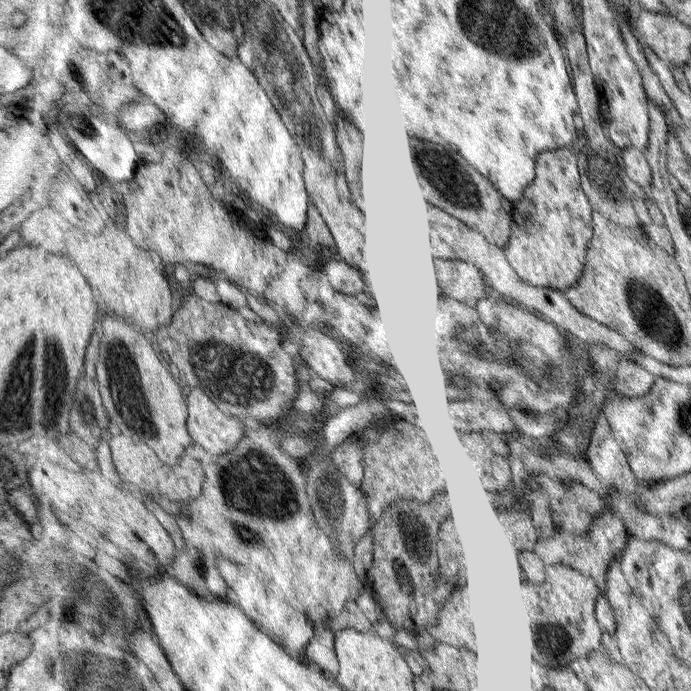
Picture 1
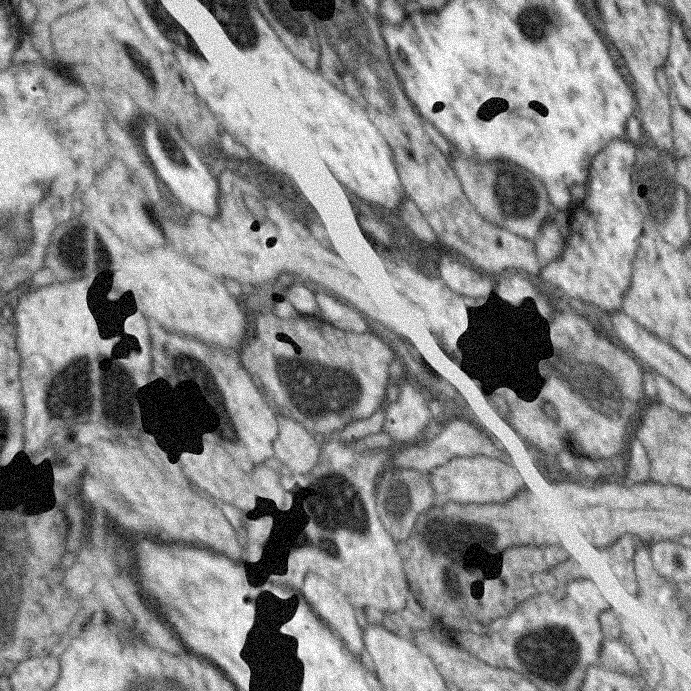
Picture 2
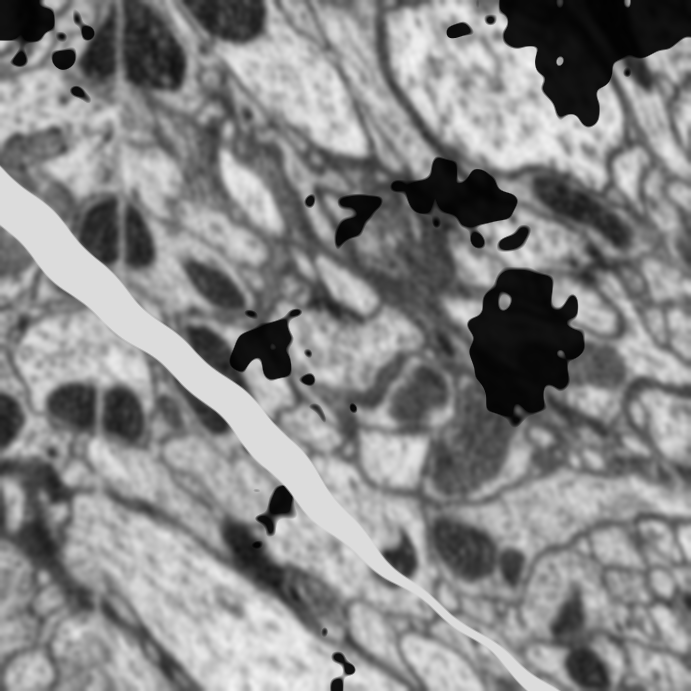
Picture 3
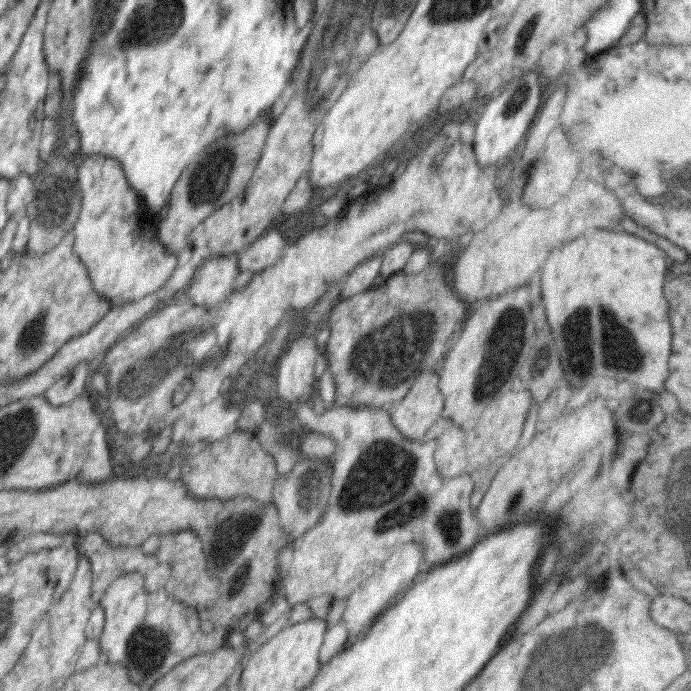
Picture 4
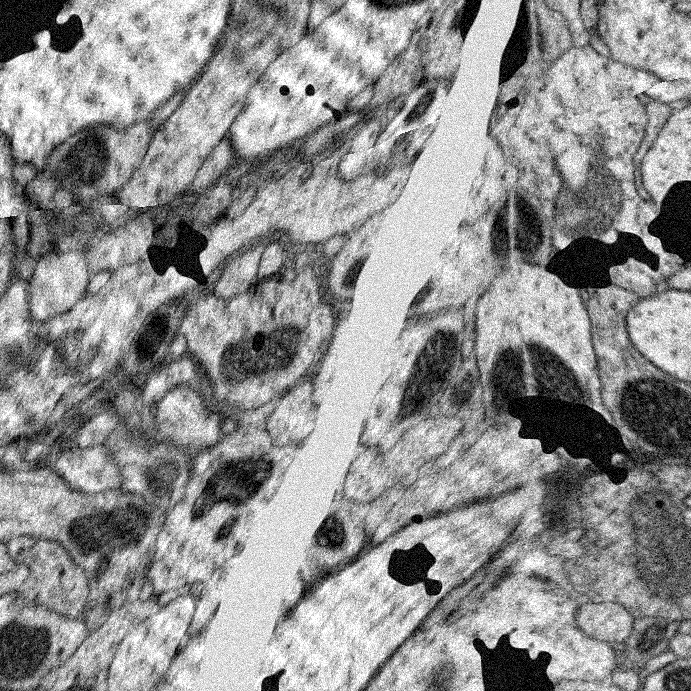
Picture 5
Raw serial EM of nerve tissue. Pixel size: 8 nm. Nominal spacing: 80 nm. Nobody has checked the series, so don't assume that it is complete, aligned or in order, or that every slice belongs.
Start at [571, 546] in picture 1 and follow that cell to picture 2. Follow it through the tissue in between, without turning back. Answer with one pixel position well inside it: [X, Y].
[617, 560]

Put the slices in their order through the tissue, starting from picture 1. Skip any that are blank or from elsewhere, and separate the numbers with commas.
1, 4, 2, 5, 3

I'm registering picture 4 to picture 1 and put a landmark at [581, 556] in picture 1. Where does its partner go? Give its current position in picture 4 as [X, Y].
[121, 559]

